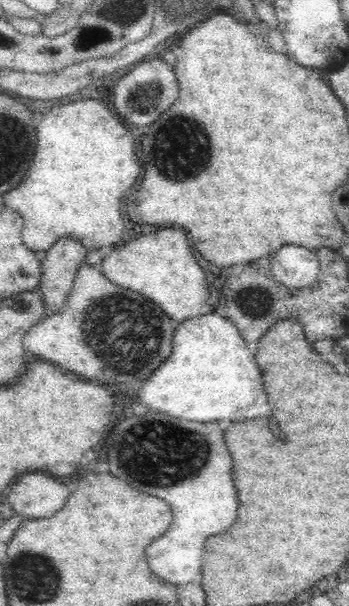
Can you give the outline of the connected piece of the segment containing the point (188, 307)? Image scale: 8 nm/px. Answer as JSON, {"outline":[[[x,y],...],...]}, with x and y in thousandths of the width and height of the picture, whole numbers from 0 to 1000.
{"outline":[[[458,378],[447,384],[367,398],[355,408],[318,416],[289,431],[287,446],[332,470],[367,474],[447,497],[499,530],[573,520],[596,497],[596,467],[579,441],[550,424],[539,391],[516,378]]]}

